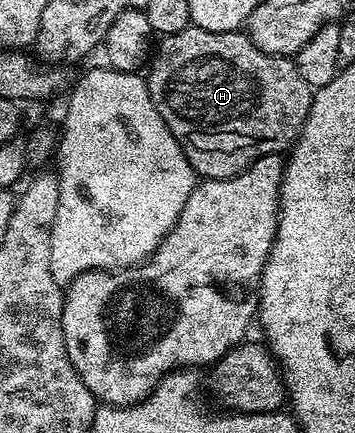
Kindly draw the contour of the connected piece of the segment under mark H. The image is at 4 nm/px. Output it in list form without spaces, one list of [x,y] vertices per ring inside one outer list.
[[[189,24],[182,32],[165,34],[147,70],[154,108],[204,180],[232,178],[262,156],[283,155],[310,116],[314,90],[302,80],[295,61],[262,52],[240,30],[206,32]]]

